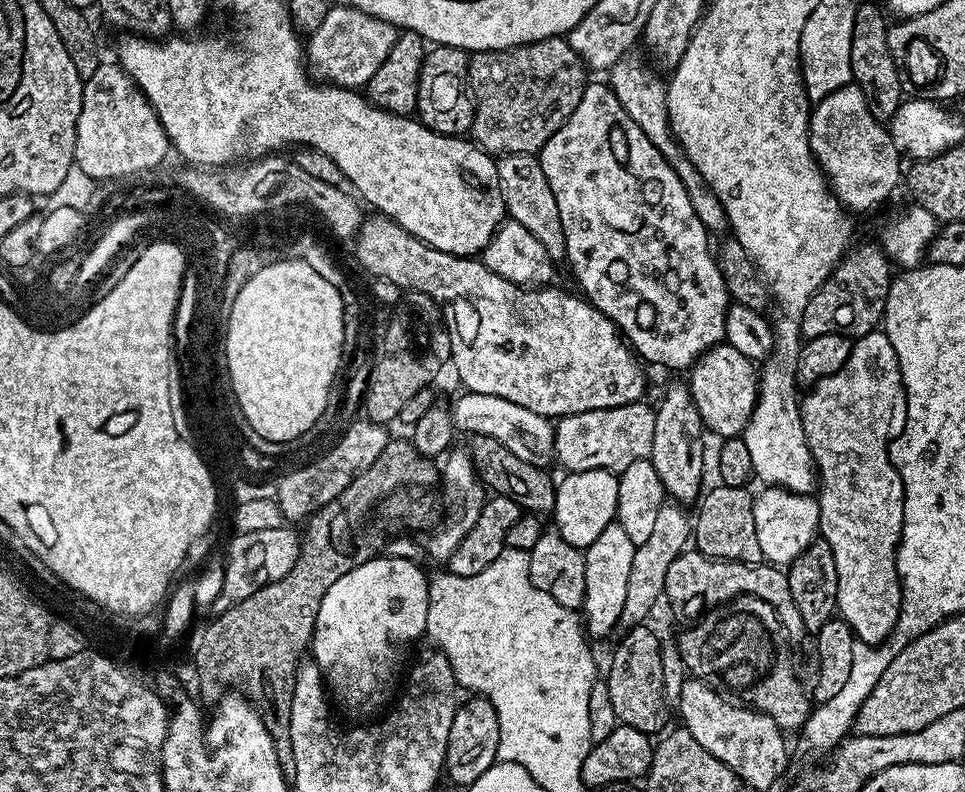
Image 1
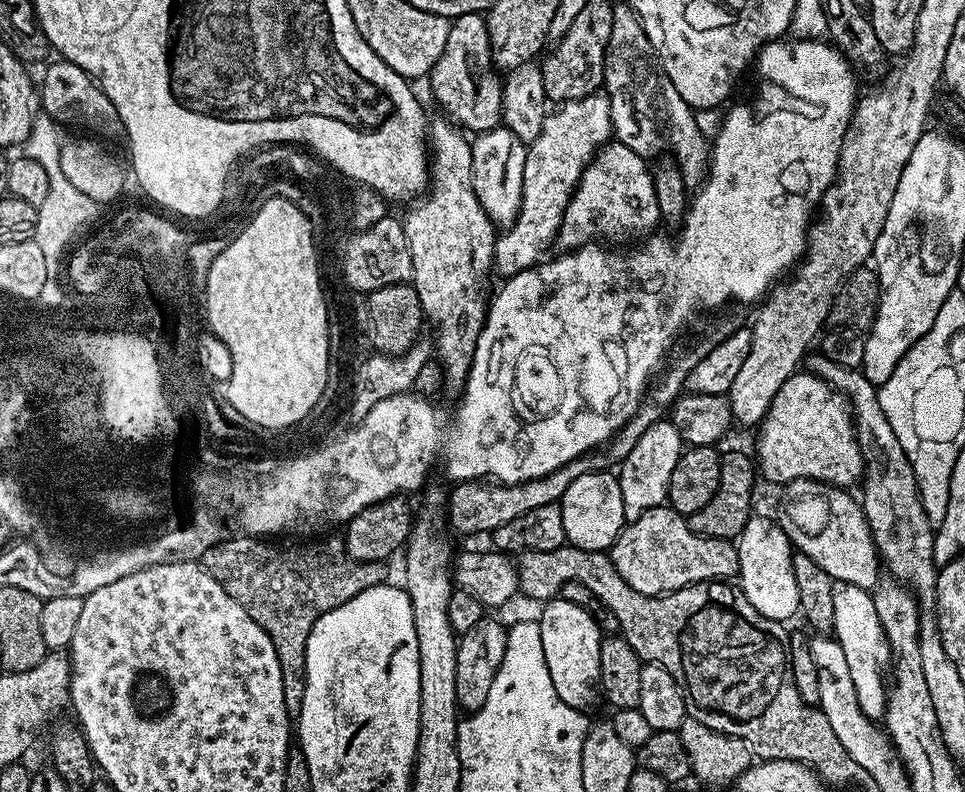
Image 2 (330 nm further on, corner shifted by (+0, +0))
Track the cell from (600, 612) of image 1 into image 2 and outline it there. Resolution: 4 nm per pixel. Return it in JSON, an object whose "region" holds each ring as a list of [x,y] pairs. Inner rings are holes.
{"region":[[[560,597],[547,601],[541,608],[542,614],[538,616],[539,629],[542,633],[542,648],[546,656],[547,669],[550,670],[551,681],[554,682],[554,690],[558,698],[566,705],[580,711],[587,711],[588,706],[596,700],[599,701],[601,680],[601,642],[603,635],[595,615],[586,608],[576,606],[572,602],[566,602]]]}

